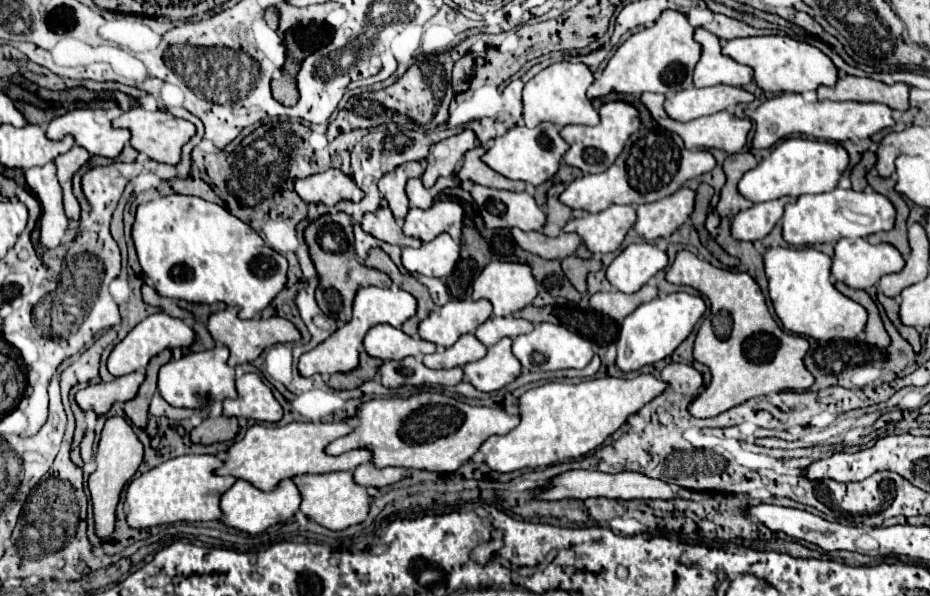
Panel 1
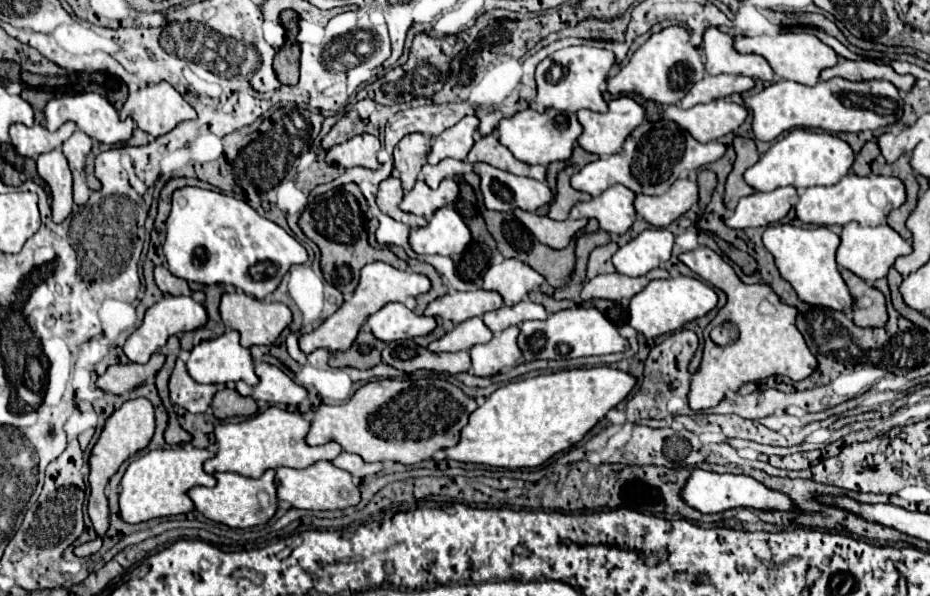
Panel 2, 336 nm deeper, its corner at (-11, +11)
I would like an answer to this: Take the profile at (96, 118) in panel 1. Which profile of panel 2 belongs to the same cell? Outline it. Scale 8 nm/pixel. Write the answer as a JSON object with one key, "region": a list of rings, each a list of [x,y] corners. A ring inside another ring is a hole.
{"region":[[[77,94],[77,96],[61,96],[55,100],[49,100],[45,106],[45,118],[47,118],[47,130],[55,132],[61,124],[65,124],[67,120],[75,122],[79,126],[79,130],[83,130],[87,136],[103,142],[103,144],[119,144],[119,142],[127,142],[131,138],[131,132],[135,128],[133,120],[119,120],[117,110],[113,108],[113,104],[99,96],[99,94]]]}

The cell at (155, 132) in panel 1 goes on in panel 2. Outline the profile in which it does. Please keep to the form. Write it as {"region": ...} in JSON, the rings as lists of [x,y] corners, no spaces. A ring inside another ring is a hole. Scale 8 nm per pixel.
{"region":[[[159,82],[143,88],[145,98],[129,94],[121,118],[131,116],[135,124],[151,136],[163,136],[171,132],[183,120],[195,120],[195,110],[183,100],[183,96],[167,82]]]}

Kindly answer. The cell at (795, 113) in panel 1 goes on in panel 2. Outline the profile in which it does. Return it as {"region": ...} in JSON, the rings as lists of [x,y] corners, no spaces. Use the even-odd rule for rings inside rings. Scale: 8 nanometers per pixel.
{"region":[[[831,78],[817,82],[815,86],[803,86],[789,80],[771,82],[755,96],[745,96],[745,106],[753,110],[753,134],[759,140],[775,140],[783,132],[803,126],[821,128],[825,132],[863,132],[887,126],[897,120],[899,90],[887,80],[849,82],[843,78]]]}

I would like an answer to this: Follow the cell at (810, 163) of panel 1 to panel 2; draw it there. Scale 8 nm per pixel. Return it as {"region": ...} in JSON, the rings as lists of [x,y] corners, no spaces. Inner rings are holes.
{"region":[[[795,128],[789,134],[781,136],[761,158],[757,164],[747,168],[745,182],[759,190],[771,192],[781,186],[809,188],[809,186],[833,186],[837,184],[849,170],[855,160],[855,152],[851,146],[827,132],[813,132],[805,128]]]}

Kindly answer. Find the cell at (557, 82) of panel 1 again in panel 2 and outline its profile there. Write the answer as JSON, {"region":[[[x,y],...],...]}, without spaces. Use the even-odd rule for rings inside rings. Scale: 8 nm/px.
{"region":[[[569,46],[553,52],[543,62],[539,62],[535,72],[537,110],[545,112],[547,108],[555,108],[561,112],[577,112],[587,108],[593,112],[607,112],[603,90],[605,90],[607,72],[613,66],[613,62],[615,62],[613,52],[593,46]]]}

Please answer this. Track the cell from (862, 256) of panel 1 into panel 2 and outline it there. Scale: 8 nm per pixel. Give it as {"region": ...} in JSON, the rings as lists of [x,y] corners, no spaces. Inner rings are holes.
{"region":[[[849,222],[843,226],[843,232],[841,232],[841,244],[837,250],[837,264],[841,268],[851,270],[859,278],[873,282],[877,278],[887,276],[895,258],[907,256],[909,252],[911,252],[911,242],[903,240],[891,226],[881,224],[881,226],[871,228],[871,226],[861,226],[857,222]]]}

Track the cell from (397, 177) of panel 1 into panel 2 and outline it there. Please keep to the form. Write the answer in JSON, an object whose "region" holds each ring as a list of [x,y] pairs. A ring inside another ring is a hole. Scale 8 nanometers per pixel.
{"region":[[[407,134],[395,146],[395,174],[403,182],[403,192],[407,194],[419,176],[421,166],[427,162],[431,142],[423,134]]]}

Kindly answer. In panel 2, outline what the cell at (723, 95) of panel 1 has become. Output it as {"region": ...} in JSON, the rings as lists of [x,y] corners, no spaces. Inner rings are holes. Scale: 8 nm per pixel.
{"region":[[[719,74],[719,76],[705,76],[699,80],[687,96],[679,102],[681,108],[693,108],[695,104],[711,102],[717,98],[727,98],[735,92],[747,92],[755,86],[753,78],[749,76],[735,76],[735,74]]]}

